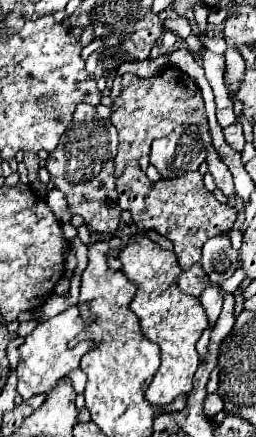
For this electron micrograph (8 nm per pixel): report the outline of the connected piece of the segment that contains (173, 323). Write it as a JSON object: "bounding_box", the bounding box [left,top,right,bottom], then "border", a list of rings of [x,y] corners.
{"bounding_box":[119,236,209,406],"border":[[[133,236],[129,244],[119,252],[121,272],[137,286],[137,294],[133,296],[129,308],[137,314],[141,332],[147,340],[159,344],[161,348],[161,366],[149,384],[145,398],[163,406],[173,402],[181,394],[189,394],[193,390],[193,374],[199,364],[199,354],[195,344],[201,332],[209,326],[207,314],[199,298],[193,298],[179,290],[175,278],[181,274],[175,252],[163,250],[147,236]]]}

